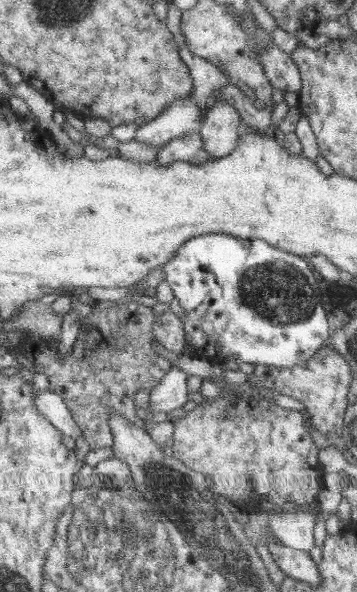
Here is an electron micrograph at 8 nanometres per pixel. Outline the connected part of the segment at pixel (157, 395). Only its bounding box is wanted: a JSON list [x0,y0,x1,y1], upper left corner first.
[149,368,188,414]

